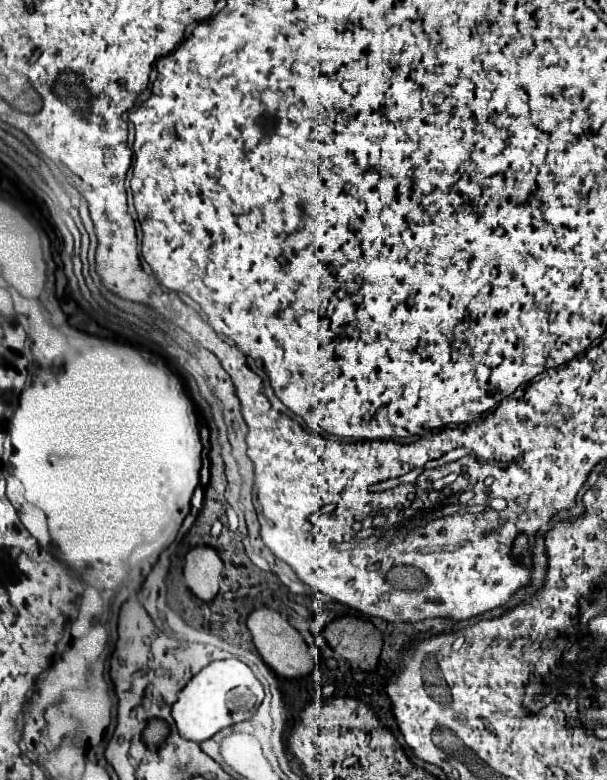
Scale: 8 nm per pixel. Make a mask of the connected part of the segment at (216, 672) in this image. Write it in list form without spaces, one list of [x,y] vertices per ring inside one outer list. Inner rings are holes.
[[[240,659],[212,661],[202,671],[198,671],[198,675],[194,675],[194,679],[190,679],[186,687],[182,687],[178,699],[174,701],[172,717],[176,721],[178,733],[184,739],[200,743],[204,739],[210,739],[224,727],[250,719],[256,713],[262,699],[264,687],[246,663],[242,663]]]

